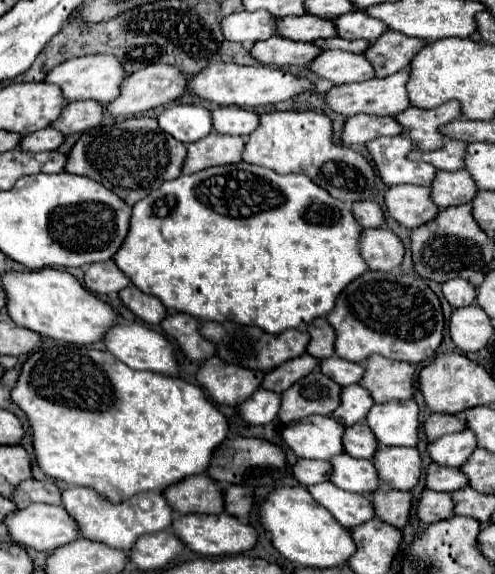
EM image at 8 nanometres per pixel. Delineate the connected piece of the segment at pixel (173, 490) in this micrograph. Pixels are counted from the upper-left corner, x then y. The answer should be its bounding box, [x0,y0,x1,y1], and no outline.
[164,475,222,515]

